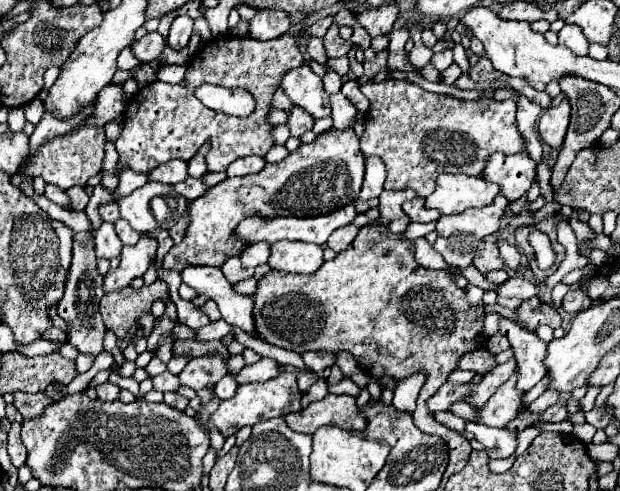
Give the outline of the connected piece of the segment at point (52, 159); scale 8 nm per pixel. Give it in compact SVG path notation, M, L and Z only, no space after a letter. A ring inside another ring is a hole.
M84 126L84 128L64 134L64 136L56 136L52 140L48 140L32 154L30 164L24 170L24 174L28 178L40 176L40 178L44 178L46 184L56 184L56 186L68 190L70 186L76 186L76 184L86 186L86 180L100 172L102 158L104 158L104 144L106 144L104 128Z

